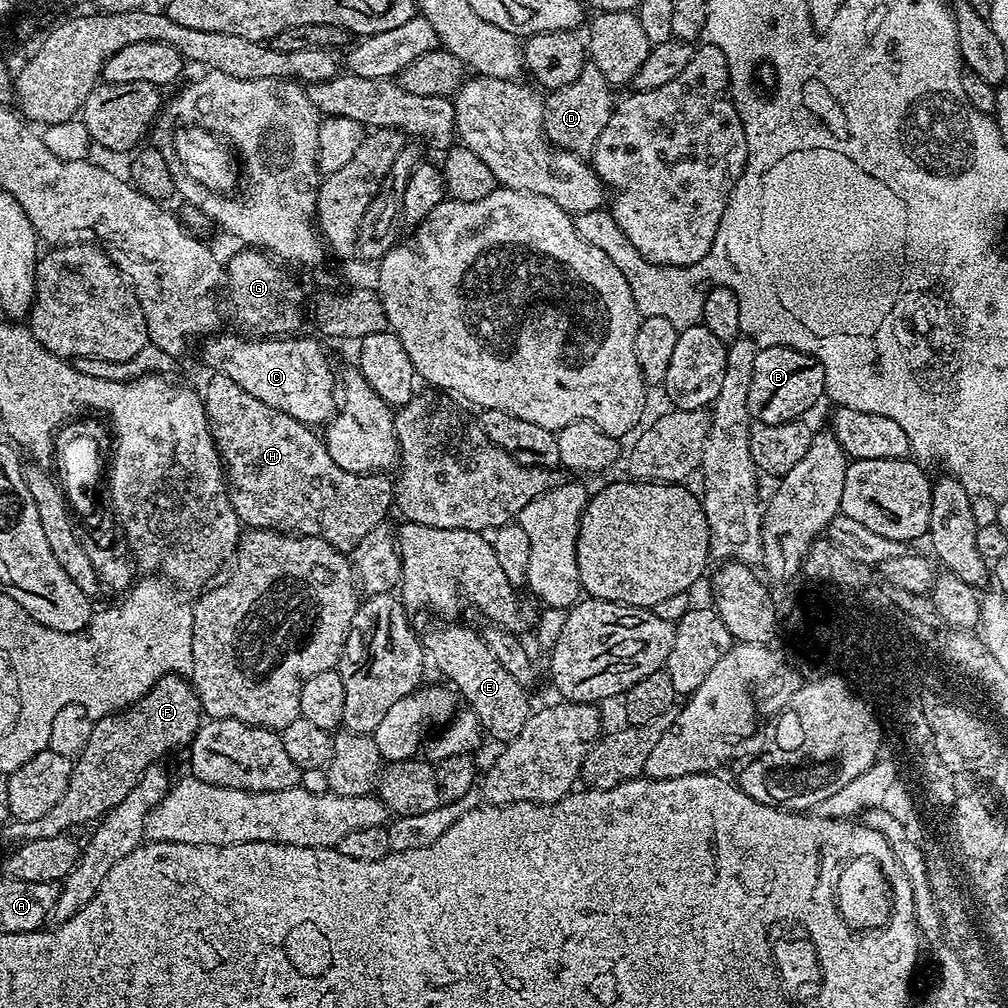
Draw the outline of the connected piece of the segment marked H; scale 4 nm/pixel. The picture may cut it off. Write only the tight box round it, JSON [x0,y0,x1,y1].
[202,372,394,554]

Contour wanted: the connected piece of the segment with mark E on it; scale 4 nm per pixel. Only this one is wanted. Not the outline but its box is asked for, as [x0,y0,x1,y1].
[422,622,532,743]

